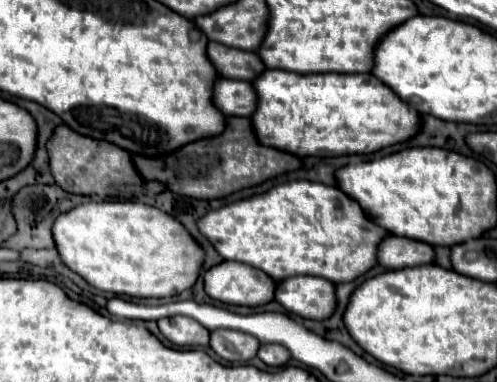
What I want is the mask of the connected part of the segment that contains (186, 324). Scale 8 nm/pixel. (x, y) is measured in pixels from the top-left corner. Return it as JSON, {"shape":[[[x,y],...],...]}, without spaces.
{"shape":[[[175,315],[167,319],[159,319],[159,331],[165,339],[179,347],[207,347],[209,345],[209,329],[205,329],[201,323]]]}

